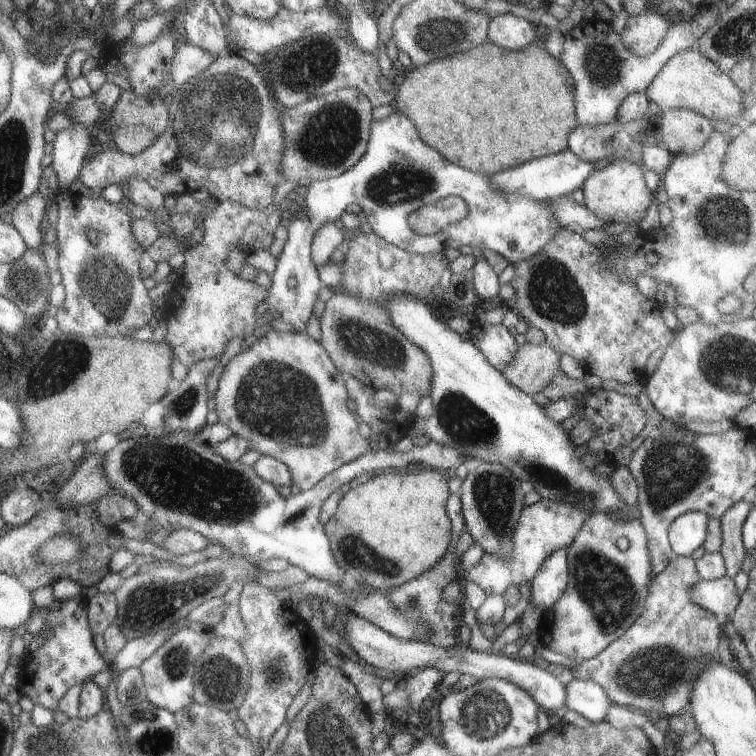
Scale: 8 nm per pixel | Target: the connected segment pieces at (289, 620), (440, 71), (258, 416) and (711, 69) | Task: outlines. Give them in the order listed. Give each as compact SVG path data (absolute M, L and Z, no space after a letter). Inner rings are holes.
M256 581L244 585L238 606L248 635L240 644L251 674L250 688L238 716L245 724L247 739L263 753L273 734L287 721L287 710L305 686L307 676L320 663L319 638L310 623Z
M484 42L471 48L471 52L462 51L427 66L412 67L401 73L396 88L397 98L393 104L413 120L422 139L430 147L439 148L437 152L453 164L485 177L564 151L567 134L577 125L572 78L558 58L547 54L538 42L511 52Z
M271 330L265 334L257 343L253 344L244 352L240 352L237 356L233 357L226 366L220 378L216 395L212 400L212 404L218 413L218 421L222 424L227 424L234 435L241 436L250 441L250 448L261 456L268 455L275 459L281 460L284 464L289 466L292 471L294 484L301 489L307 491L314 488L321 480L326 479L334 471L338 471L344 465L354 462L356 459L367 455L372 452L372 444L361 436L359 432L359 423L361 420L358 418L358 412L351 404L350 390L347 387L347 376L335 365L334 360L330 353L322 346L321 342L313 340L306 332L282 332Z
M694 47L671 56L651 80L651 84L645 88L644 93L651 102L657 104L661 112L676 108L689 109L702 114L715 126L726 128L741 125L739 116L745 108L742 104L744 94L730 82L725 72L702 56Z

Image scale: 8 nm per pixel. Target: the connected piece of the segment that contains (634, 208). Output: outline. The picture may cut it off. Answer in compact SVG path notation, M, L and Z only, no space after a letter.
M609 160L604 168L593 170L581 184L584 207L605 222L639 222L654 196L645 185L644 168L629 160Z

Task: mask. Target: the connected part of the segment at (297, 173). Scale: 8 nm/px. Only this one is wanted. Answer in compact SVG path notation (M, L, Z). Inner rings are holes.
M342 88L329 95L320 96L299 106L283 108L283 156L281 156L281 176L286 180L301 180L310 178L311 181L335 179L350 171L361 162L366 155L369 144L371 126L374 123L374 104L357 88Z

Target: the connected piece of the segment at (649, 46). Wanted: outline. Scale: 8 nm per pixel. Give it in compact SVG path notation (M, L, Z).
M644 9L641 13L628 14L623 32L618 36L627 52L633 56L647 56L659 46L667 28L666 18Z

